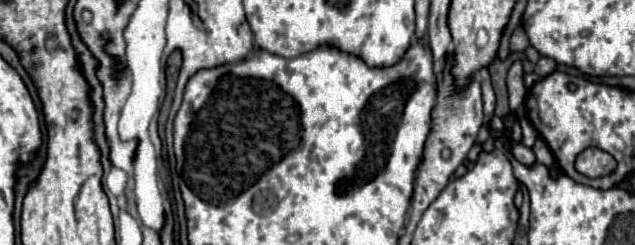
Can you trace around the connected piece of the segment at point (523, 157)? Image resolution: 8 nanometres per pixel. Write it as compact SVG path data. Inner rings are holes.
M518 143L518 145L512 145L512 155L514 155L520 163L524 163L524 165L530 165L530 163L536 161L532 149L530 149L530 147L524 147L524 145L520 145L520 143Z

